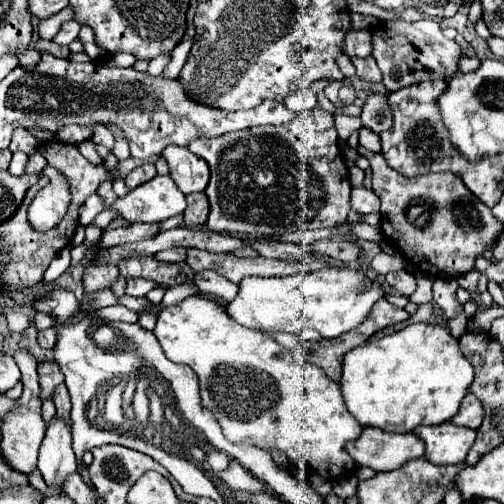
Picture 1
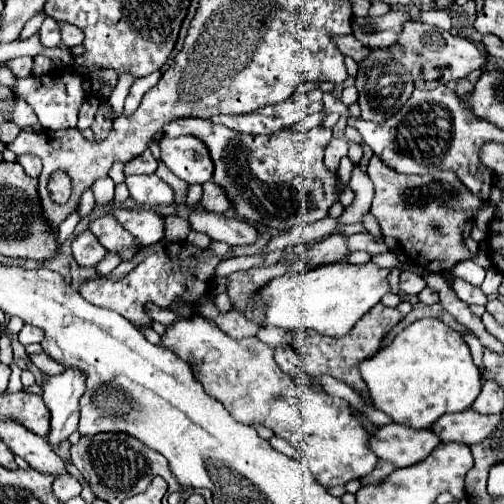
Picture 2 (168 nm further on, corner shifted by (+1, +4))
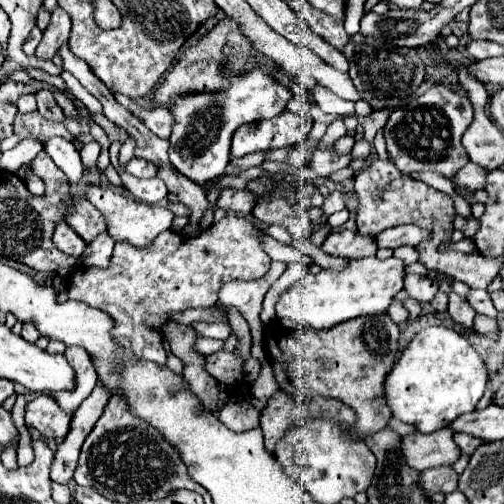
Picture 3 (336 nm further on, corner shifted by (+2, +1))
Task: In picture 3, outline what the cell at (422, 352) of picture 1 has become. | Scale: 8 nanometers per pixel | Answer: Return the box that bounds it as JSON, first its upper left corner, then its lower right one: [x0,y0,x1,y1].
[385,326,489,432]

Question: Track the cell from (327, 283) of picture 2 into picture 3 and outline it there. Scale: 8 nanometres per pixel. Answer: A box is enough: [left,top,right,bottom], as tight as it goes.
[277,258,405,330]

